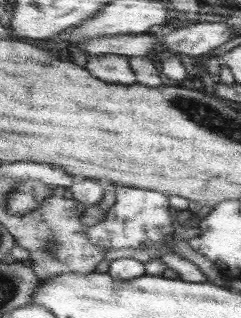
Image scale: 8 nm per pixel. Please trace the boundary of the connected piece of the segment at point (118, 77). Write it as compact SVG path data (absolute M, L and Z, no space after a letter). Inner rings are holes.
M105 55L88 58L85 67L89 69L93 77L101 81L119 83L119 85L135 85L138 79L130 62L126 56Z

